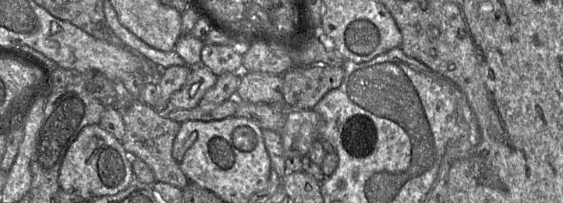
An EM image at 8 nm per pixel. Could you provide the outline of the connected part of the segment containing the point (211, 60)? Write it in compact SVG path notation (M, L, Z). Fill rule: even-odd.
M204 45L201 50L201 65L216 76L226 72L240 73L242 70L242 49L232 45Z

